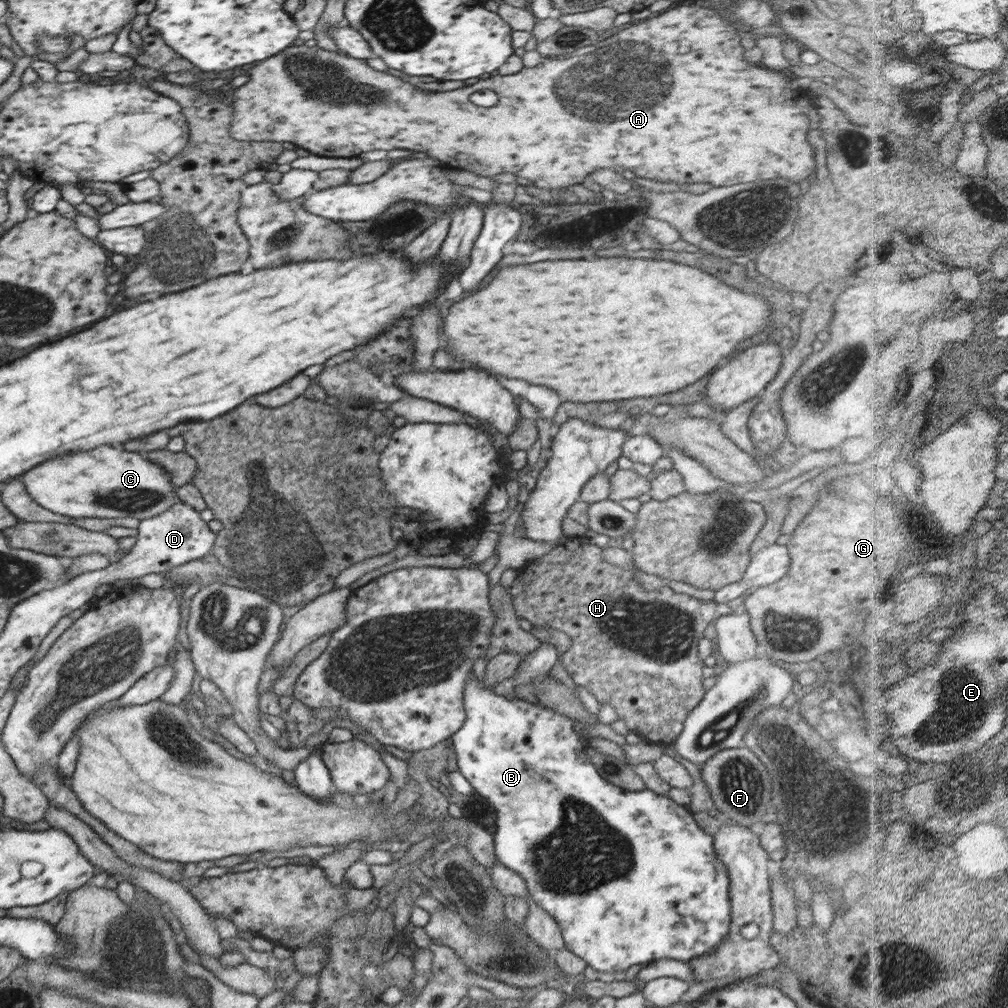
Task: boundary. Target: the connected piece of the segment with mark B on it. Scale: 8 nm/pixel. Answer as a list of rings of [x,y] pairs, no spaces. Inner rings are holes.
[[[470,672],[463,692],[466,720],[460,730],[452,736],[459,771],[473,786],[475,792],[488,800],[497,812],[497,831],[493,837],[495,857],[506,868],[524,877],[529,896],[550,914],[560,928],[565,948],[583,959],[600,972],[625,972],[634,964],[651,963],[661,958],[689,963],[720,946],[728,938],[731,928],[731,900],[729,897],[729,876],[724,863],[716,857],[713,837],[707,834],[696,821],[688,807],[678,805],[667,795],[659,795],[649,789],[627,791],[604,780],[588,756],[588,749],[580,736],[574,732],[575,721],[556,710],[542,706],[541,700],[507,699],[496,696],[489,688],[481,686]]]

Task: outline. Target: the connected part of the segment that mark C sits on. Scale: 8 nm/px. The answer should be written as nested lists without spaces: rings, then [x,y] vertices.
[[[100,446],[90,452],[76,452],[48,460],[22,476],[26,492],[49,512],[72,518],[145,518],[166,513],[176,502],[170,474],[152,464],[143,454],[120,452],[112,446]]]

